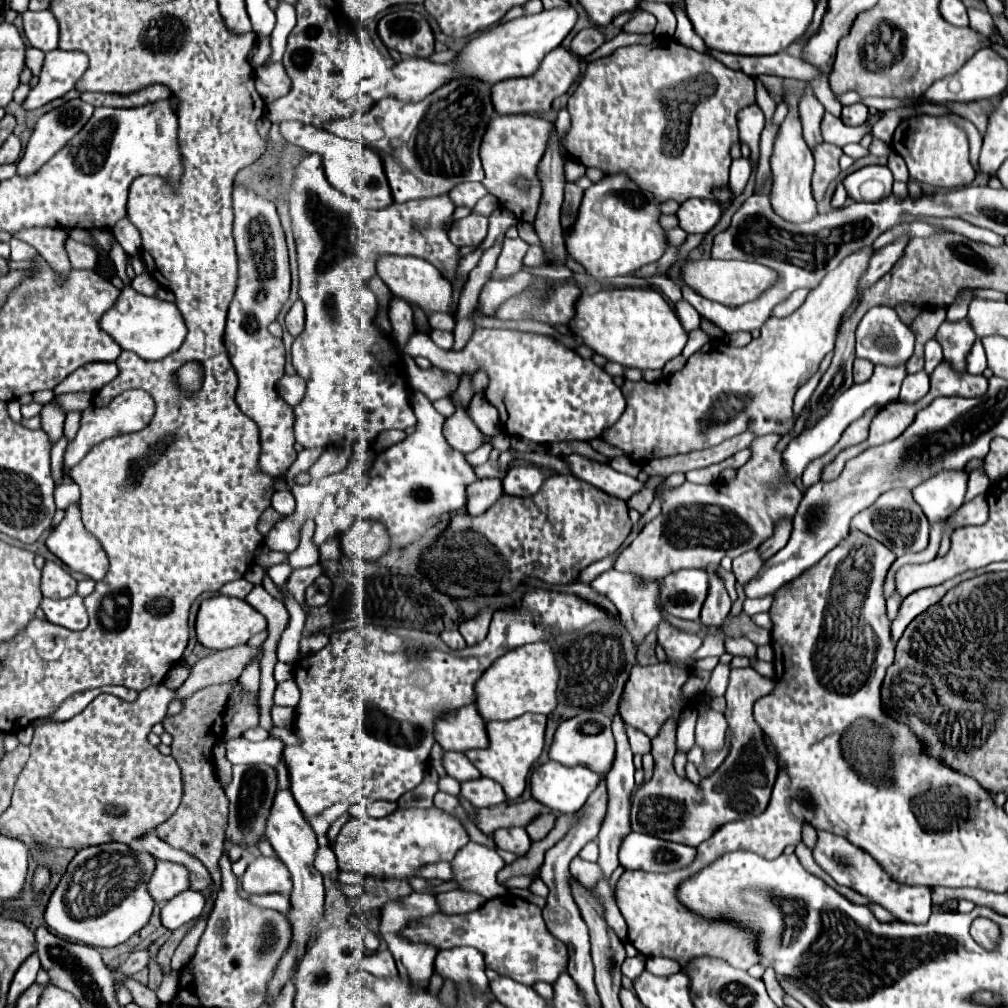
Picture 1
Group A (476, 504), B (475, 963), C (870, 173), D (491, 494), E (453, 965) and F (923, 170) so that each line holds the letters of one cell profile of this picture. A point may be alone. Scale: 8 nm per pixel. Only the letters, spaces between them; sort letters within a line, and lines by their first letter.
A D
B E
C
F

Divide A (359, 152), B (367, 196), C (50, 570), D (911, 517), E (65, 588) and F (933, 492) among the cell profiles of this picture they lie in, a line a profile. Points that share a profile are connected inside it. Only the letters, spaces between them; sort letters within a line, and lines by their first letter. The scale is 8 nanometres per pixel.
A B
C E
D
F

